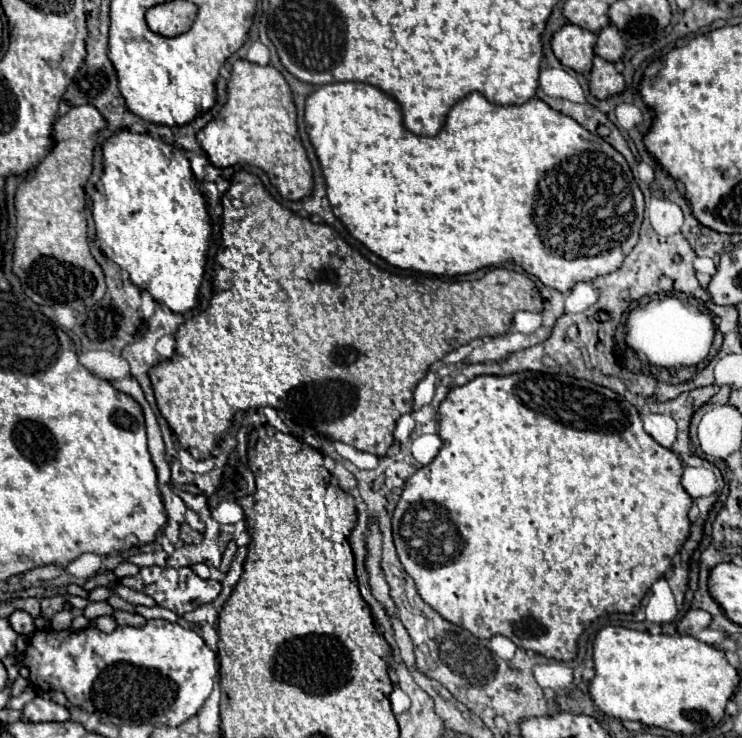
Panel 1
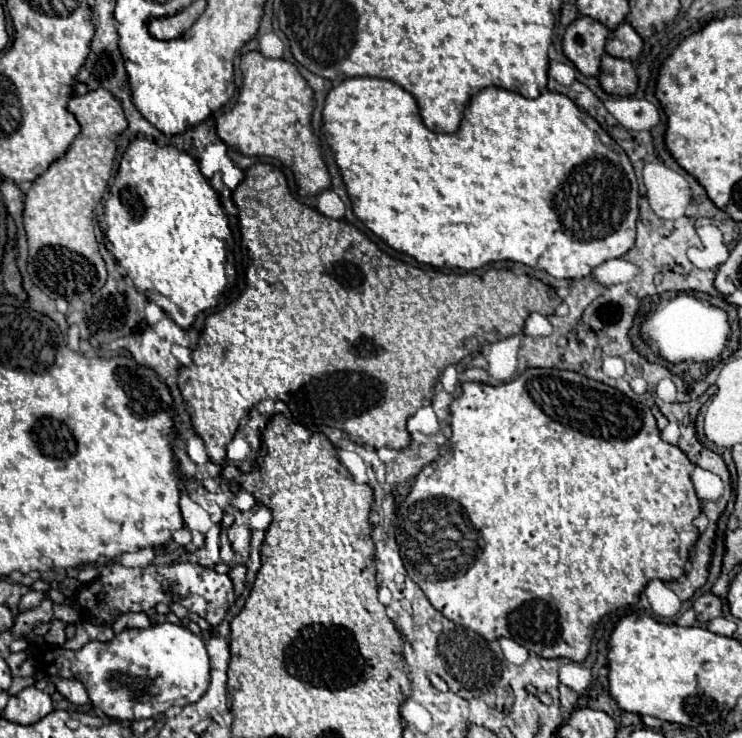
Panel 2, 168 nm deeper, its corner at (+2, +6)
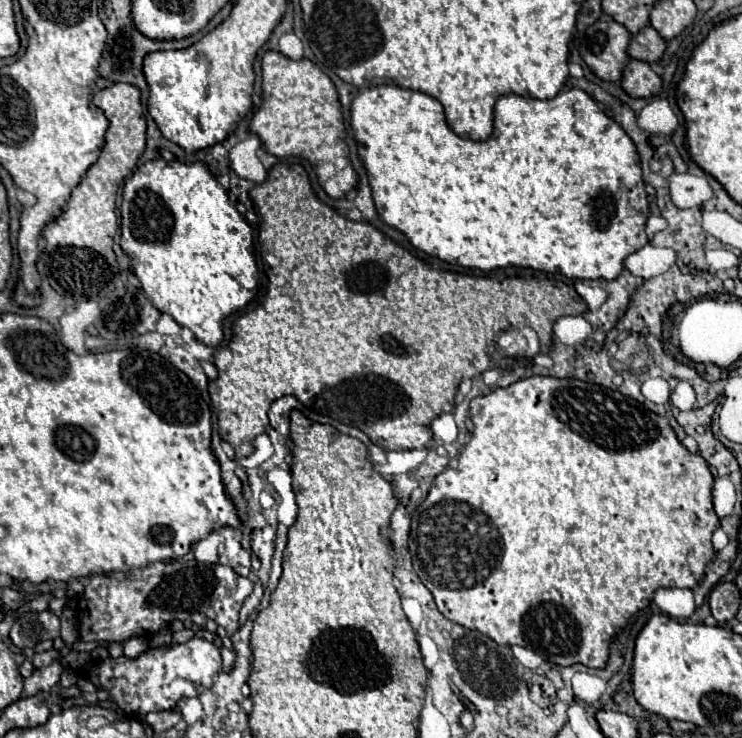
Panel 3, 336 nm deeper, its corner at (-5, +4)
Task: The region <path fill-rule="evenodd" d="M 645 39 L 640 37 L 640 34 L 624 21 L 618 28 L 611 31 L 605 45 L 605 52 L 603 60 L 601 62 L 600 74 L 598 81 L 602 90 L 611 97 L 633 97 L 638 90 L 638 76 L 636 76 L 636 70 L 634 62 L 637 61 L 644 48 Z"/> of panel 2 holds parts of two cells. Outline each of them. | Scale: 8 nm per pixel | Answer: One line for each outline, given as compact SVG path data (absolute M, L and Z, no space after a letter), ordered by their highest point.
M624 21L618 28L611 31L606 41L605 52L609 56L635 62L643 51L644 42L645 39L642 39L640 34Z
M606 53L601 62L598 81L602 90L611 97L633 97L638 90L634 61L615 58Z

